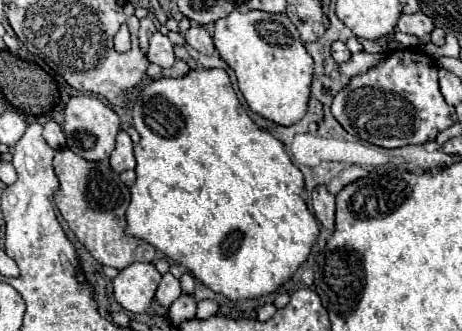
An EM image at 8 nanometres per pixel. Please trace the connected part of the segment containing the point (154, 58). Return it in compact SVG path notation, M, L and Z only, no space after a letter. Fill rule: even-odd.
M156 31L150 37L150 49L148 49L148 61L156 63L160 67L172 67L174 65L174 49L166 35Z

